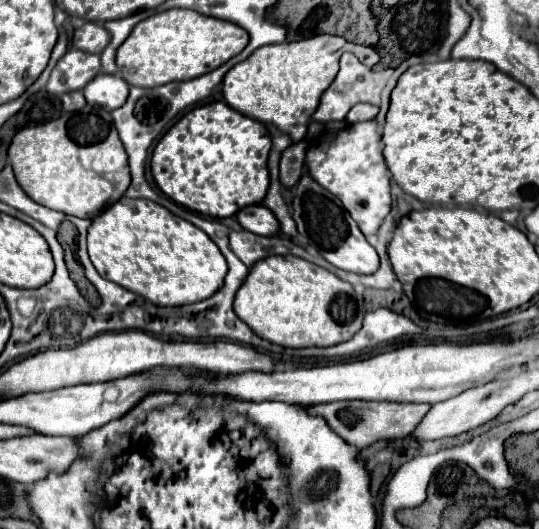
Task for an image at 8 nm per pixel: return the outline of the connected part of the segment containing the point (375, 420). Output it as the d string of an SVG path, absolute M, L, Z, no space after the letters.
M350 400L350 402L330 402L330 404L318 404L312 408L314 414L322 414L330 428L342 436L348 444L364 450L370 444L382 442L382 440L406 440L414 436L414 430L430 410L428 404L398 404L398 402L362 402L362 400Z

